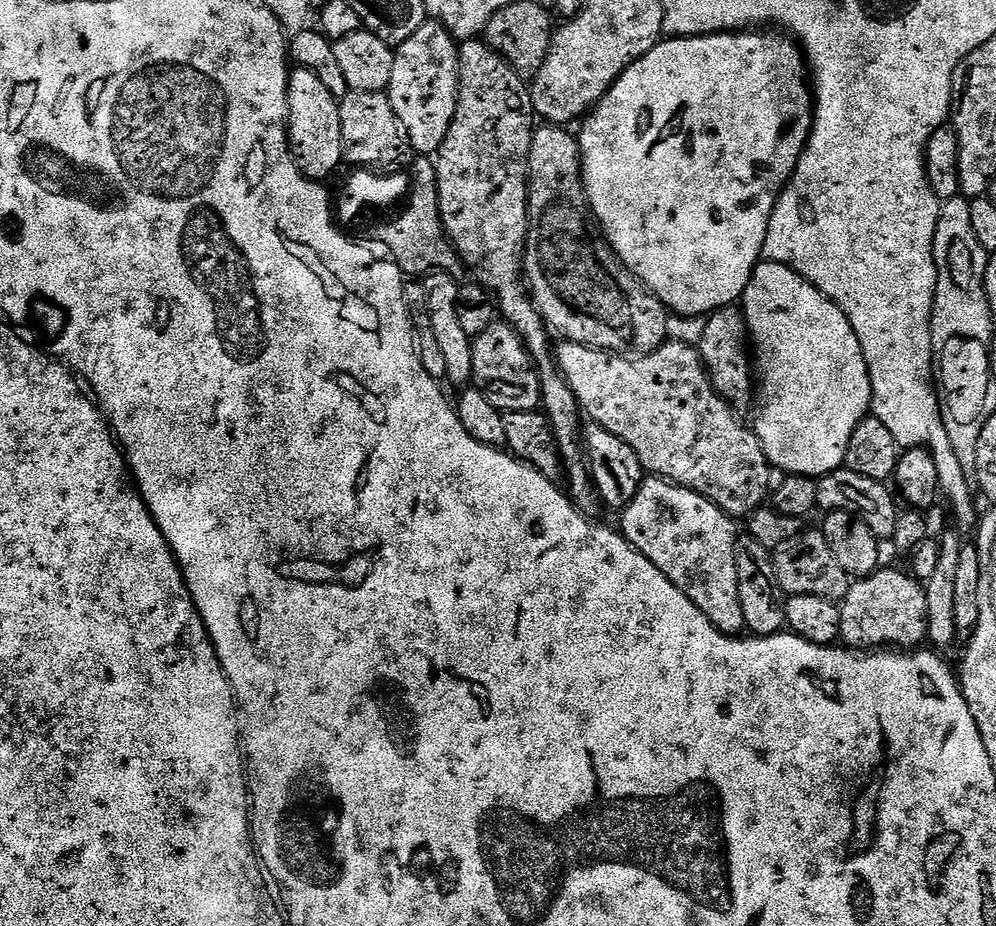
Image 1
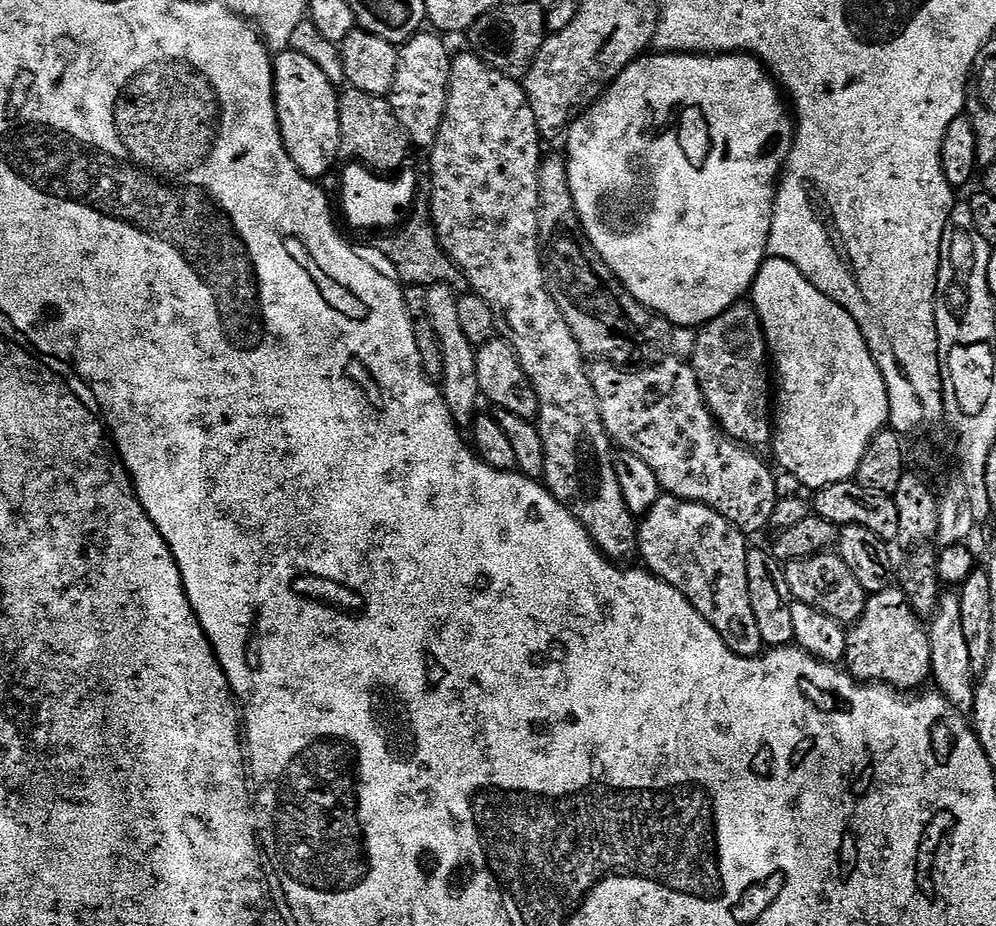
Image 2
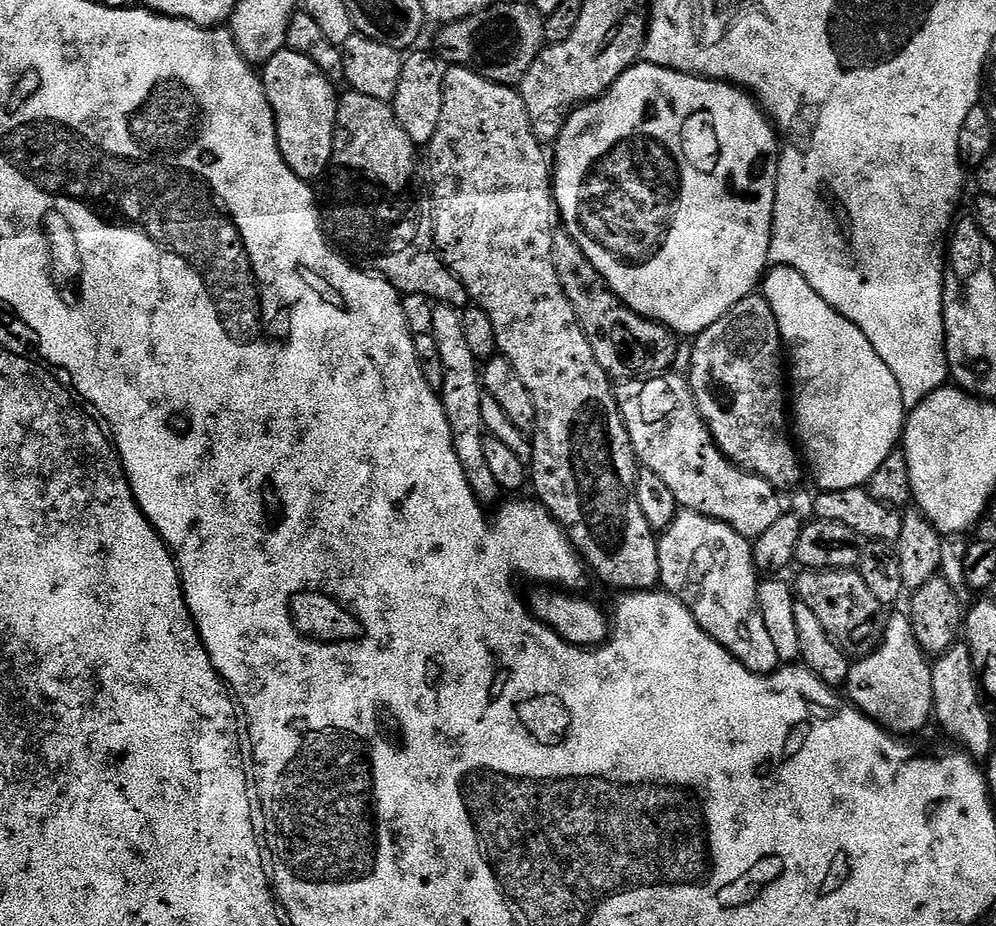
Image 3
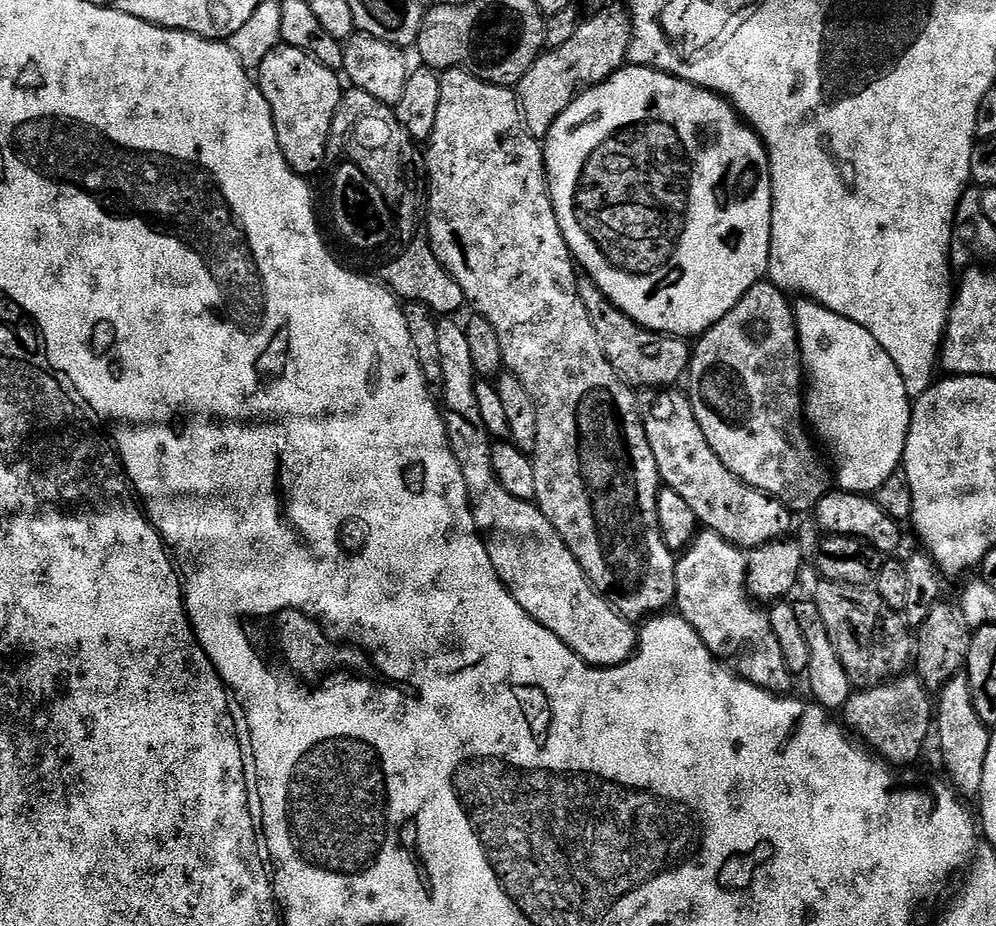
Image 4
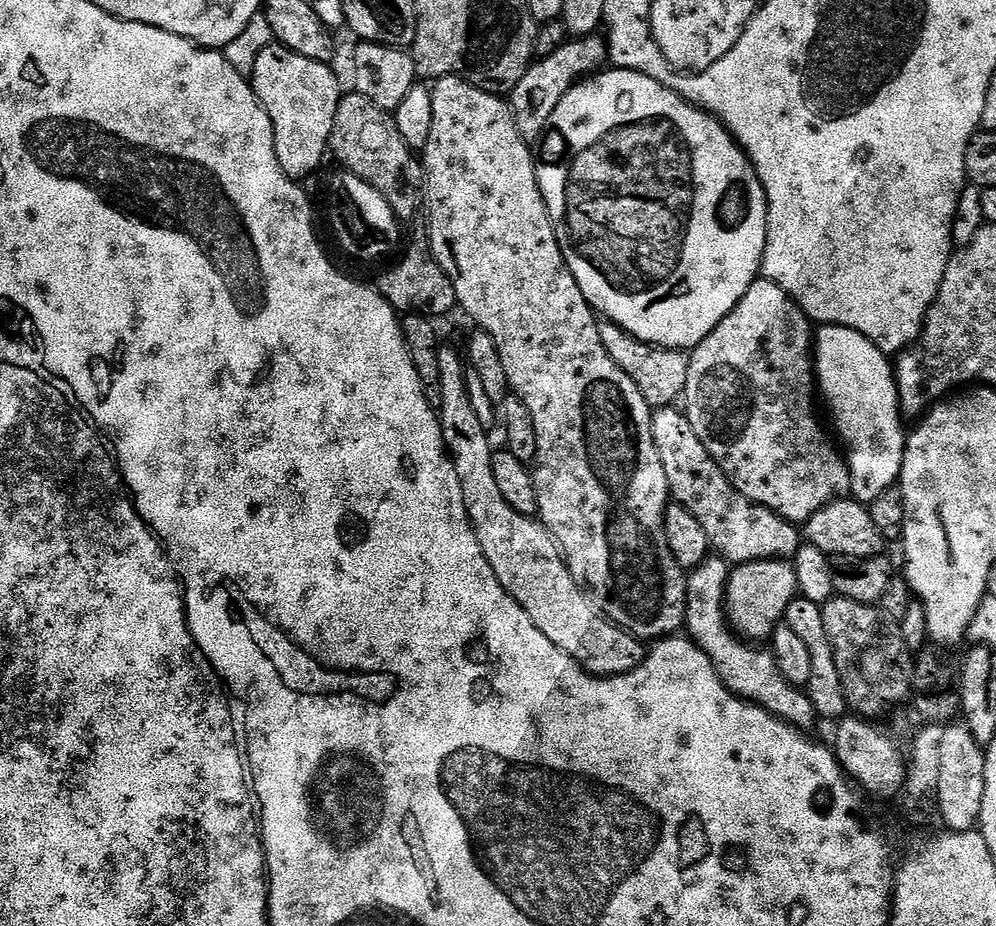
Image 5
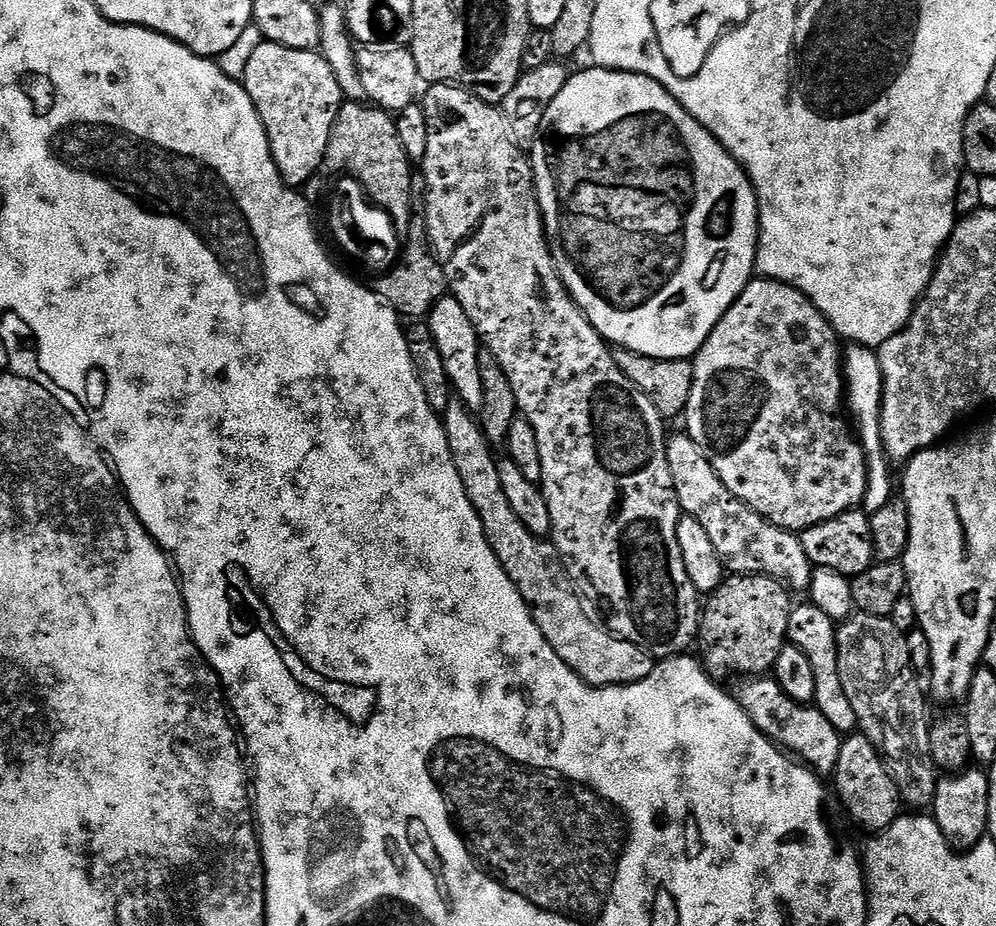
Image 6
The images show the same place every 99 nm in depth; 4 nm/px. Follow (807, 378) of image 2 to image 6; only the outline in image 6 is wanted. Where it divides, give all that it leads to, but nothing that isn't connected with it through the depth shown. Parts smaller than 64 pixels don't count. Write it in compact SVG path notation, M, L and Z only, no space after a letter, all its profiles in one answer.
M852 346L843 353L842 367L846 385L846 408L854 421L854 431L864 448L864 455L868 458L868 485L862 508L863 511L871 514L882 510L882 506L886 506L886 502L894 498L894 492L892 492L893 465L884 453L882 430L880 429L880 411L884 409L884 383L882 382L880 358L871 348Z

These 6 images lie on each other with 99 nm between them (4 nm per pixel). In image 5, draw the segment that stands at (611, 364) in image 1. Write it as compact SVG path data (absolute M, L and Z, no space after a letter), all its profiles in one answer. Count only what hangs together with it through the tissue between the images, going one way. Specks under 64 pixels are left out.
M679 407L658 408L652 414L654 442L666 466L668 491L671 499L680 504L706 530L712 552L727 560L729 565L752 564L755 560L791 561L802 545L802 532L797 525L782 519L766 506L752 504L726 478L726 474L702 446L694 426Z

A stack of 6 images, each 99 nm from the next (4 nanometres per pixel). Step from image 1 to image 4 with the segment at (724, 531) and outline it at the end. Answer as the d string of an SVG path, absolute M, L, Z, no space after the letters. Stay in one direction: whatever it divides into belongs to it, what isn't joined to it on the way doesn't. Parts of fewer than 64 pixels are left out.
M704 530L692 540L692 545L679 553L676 562L676 602L675 611L692 627L694 634L712 651L721 662L727 662L737 676L759 688L777 694L788 694L793 690L794 674L786 666L786 657L778 643L774 630L770 630L770 618L763 607L758 606L748 594L748 558L726 538Z

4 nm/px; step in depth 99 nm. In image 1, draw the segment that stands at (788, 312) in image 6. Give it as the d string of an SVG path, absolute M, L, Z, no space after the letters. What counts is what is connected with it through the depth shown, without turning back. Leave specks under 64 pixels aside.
M739 307L720 308L707 317L706 334L698 345L700 357L717 394L737 410L754 400L754 368L750 363L750 337L744 313Z

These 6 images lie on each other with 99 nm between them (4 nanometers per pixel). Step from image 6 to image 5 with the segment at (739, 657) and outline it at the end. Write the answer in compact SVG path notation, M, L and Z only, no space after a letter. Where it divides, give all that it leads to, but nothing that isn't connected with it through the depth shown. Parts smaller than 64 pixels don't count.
M755 560L752 564L740 564L731 569L726 593L726 611L728 622L737 636L748 642L768 642L783 621L786 610L792 600L798 596L798 578L796 569L786 560Z

